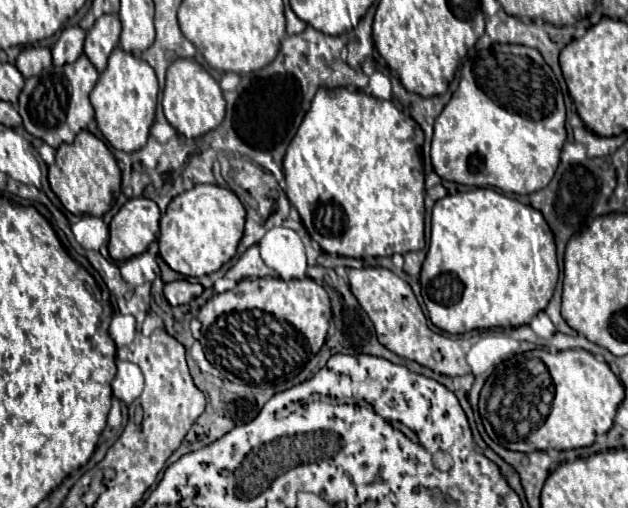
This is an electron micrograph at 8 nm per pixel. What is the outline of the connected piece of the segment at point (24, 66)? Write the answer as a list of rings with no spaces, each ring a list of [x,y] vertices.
[[[26,47],[16,59],[16,67],[24,77],[38,75],[44,67],[52,65],[52,53],[48,47]]]

